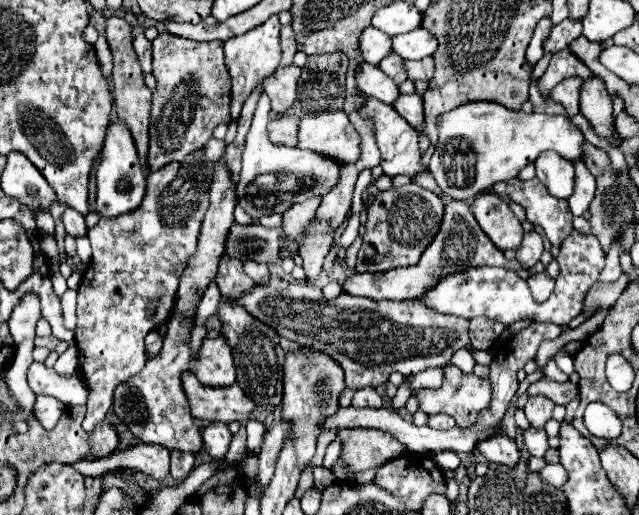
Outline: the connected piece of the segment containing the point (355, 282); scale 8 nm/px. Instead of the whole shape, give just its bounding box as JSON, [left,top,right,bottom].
[342,202,522,300]

